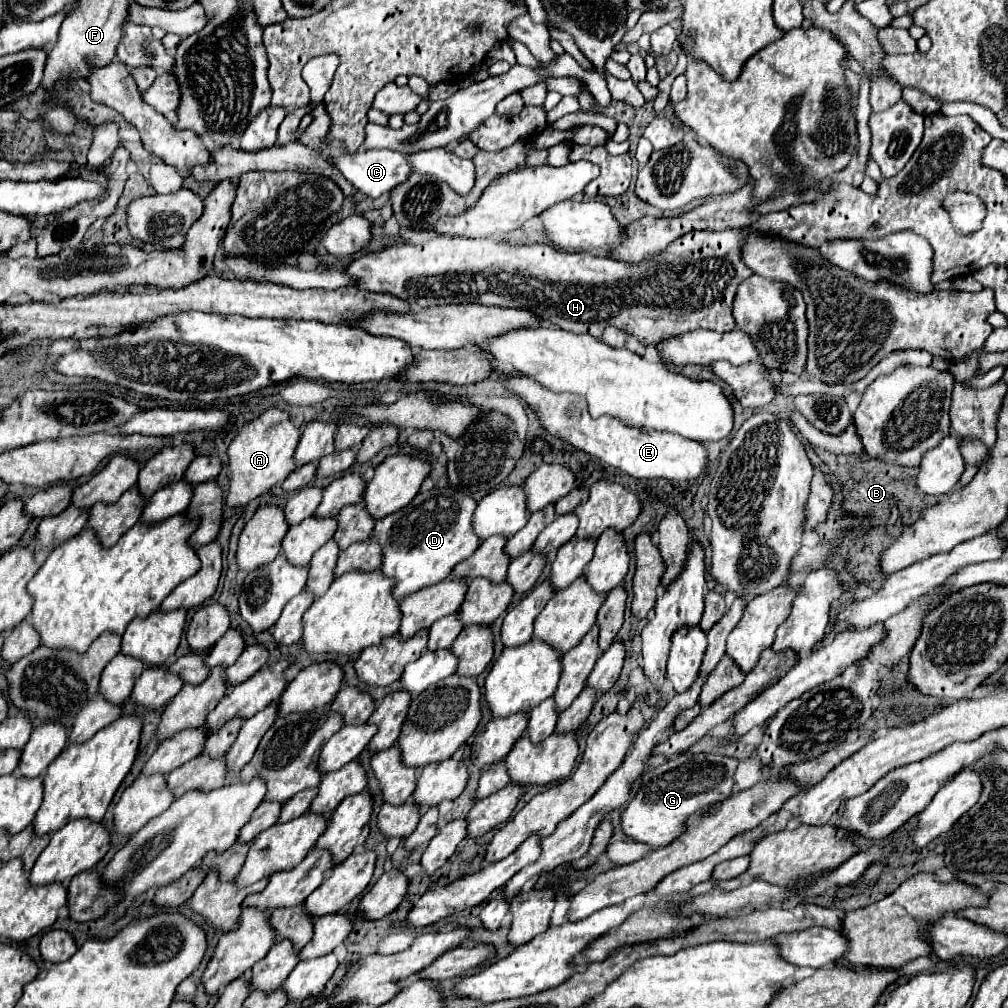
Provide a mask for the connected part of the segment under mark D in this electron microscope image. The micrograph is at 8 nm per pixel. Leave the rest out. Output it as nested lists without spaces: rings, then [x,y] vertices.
[[[453,487],[431,489],[427,493],[417,493],[417,497],[403,507],[375,521],[371,541],[375,541],[381,551],[381,573],[395,579],[393,597],[403,599],[423,587],[435,585],[451,575],[451,569],[471,557],[481,541],[471,529],[471,515],[475,511],[475,499],[463,495]]]

